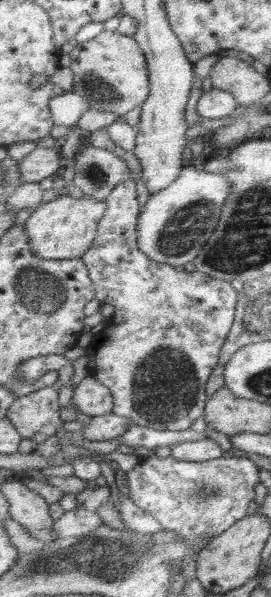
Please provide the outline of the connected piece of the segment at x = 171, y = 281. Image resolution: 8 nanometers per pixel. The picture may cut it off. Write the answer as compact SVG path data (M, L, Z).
M131 180L122 182L118 185L107 198L107 213L100 221L97 237L92 243L91 249L82 257L86 263L88 273L96 291L97 300L100 304L111 304L114 307L114 314L110 317L107 327L100 330L95 336L95 341L88 345L89 373L94 375L101 383L104 383L112 392L114 397L113 412L131 418L135 424L146 426L153 429L181 431L190 429L193 422L204 416L207 401L210 395L207 393L207 382L210 380L214 369L220 365L220 355L224 343L227 341L231 328L235 325L235 314L239 292L236 291L230 282L224 279L213 278L208 274L195 270L194 272L178 272L172 264L164 264L152 260L144 251L139 249L139 234L137 233L137 224L139 214L141 213L140 202L138 202L138 191L140 187L138 182Z

